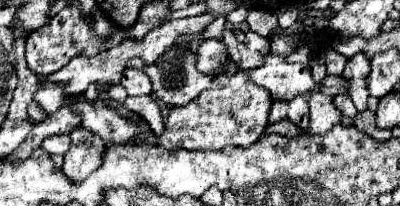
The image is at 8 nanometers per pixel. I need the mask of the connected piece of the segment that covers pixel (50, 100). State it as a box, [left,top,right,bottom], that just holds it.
[35,86,63,112]

